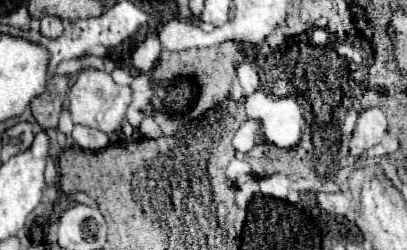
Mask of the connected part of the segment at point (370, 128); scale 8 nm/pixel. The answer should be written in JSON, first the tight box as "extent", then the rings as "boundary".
{"extent":[348,109,386,157],"boundary":[[[366,109],[356,121],[356,129],[352,133],[348,151],[354,157],[362,157],[368,147],[382,141],[386,135],[386,115],[380,109]]]}

